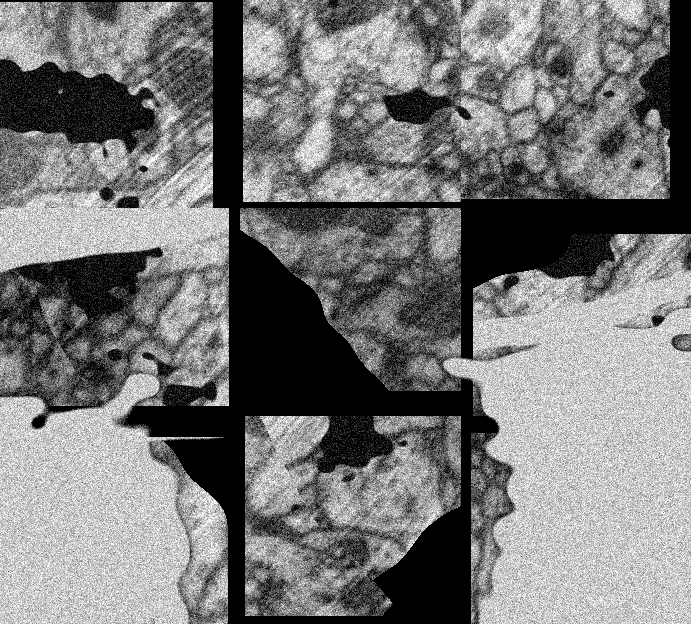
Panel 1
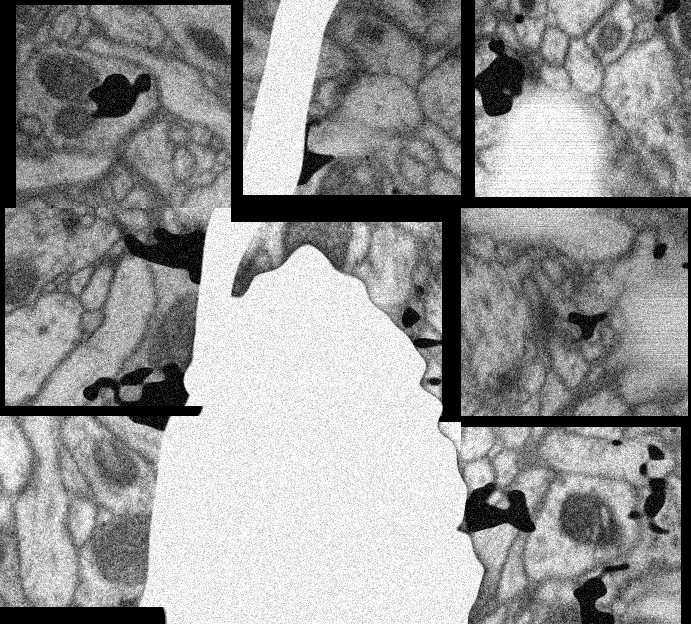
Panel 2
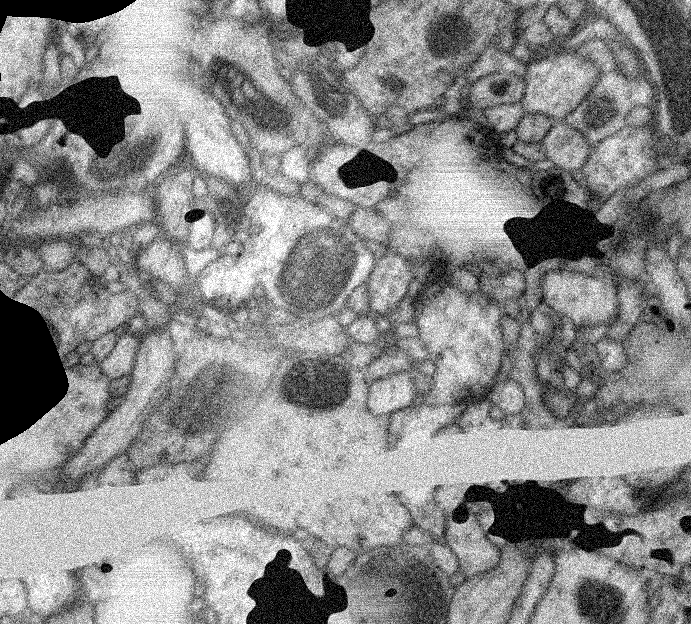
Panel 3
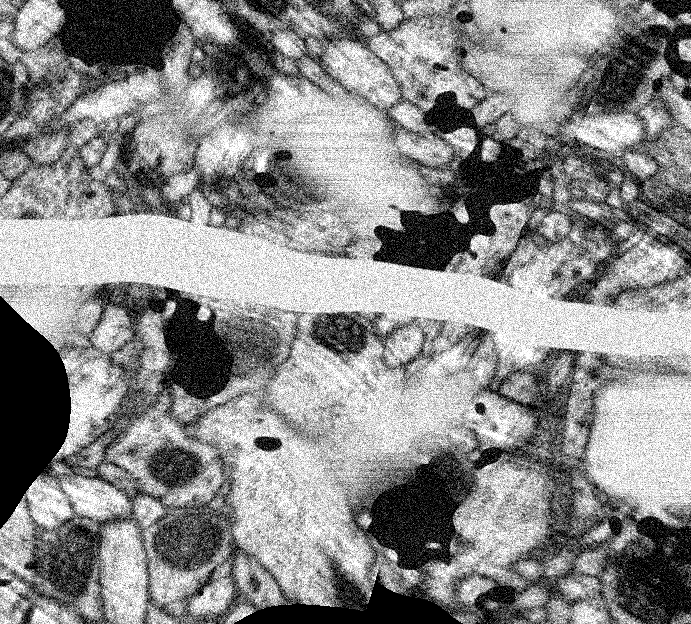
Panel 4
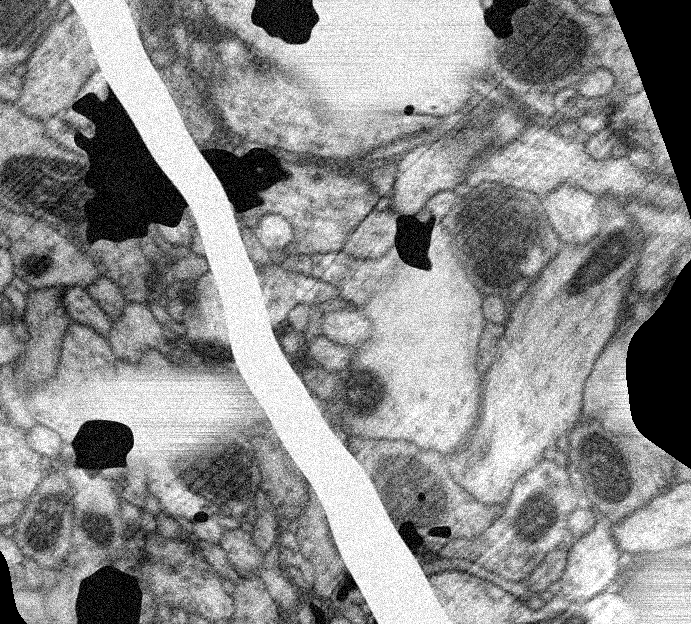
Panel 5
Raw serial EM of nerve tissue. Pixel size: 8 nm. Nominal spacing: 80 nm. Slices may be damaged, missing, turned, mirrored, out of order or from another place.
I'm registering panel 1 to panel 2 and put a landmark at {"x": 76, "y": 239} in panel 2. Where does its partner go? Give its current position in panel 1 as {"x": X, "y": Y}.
{"x": 280, "y": 572}

